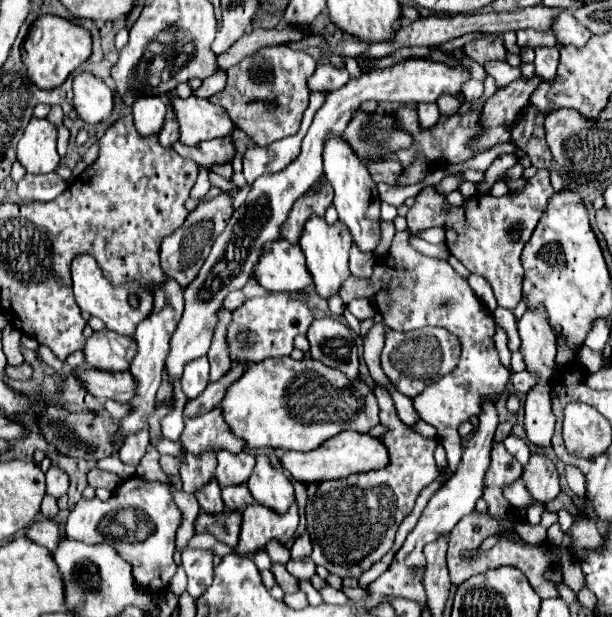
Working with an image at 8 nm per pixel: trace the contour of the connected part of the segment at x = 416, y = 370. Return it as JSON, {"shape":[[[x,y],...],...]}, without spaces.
{"shape":[[[420,328],[414,332],[388,330],[384,336],[384,348],[380,354],[380,366],[392,384],[404,396],[418,396],[428,384],[454,370],[460,358],[460,342],[444,328]]]}

